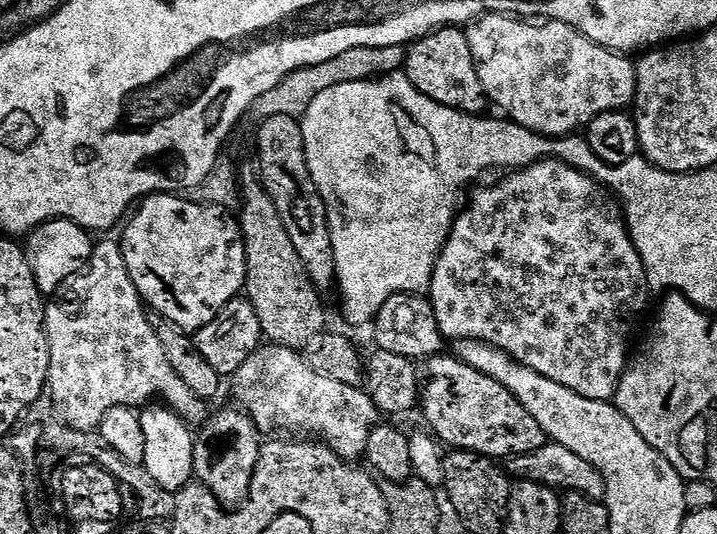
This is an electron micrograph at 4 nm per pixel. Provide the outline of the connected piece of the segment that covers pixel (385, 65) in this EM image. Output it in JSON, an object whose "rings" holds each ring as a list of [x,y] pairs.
{"rings":[[[382,46],[381,48],[355,48],[346,50],[346,54],[338,54],[338,58],[330,58],[330,62],[322,62],[314,66],[316,72],[309,72],[307,68],[299,68],[294,74],[290,74],[270,94],[262,94],[252,104],[250,109],[251,119],[259,122],[270,118],[274,114],[286,114],[303,118],[310,102],[322,94],[322,90],[330,90],[330,86],[342,86],[342,82],[362,82],[363,80],[375,80],[381,76],[388,76],[392,72],[401,71],[404,67],[406,52],[398,46]]]}

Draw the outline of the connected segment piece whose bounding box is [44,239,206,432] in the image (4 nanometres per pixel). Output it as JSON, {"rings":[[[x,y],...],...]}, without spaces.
{"rings":[[[115,239],[104,240],[101,244],[99,241],[92,249],[88,265],[76,276],[62,282],[56,295],[47,301],[44,314],[44,330],[48,333],[50,350],[47,391],[50,396],[52,392],[52,404],[63,423],[74,430],[96,432],[106,410],[114,410],[114,406],[140,410],[159,401],[156,400],[159,396],[182,419],[189,422],[205,419],[205,401],[198,399],[194,390],[188,389],[186,382],[174,374],[174,366],[170,366],[166,350],[162,350],[162,342],[158,342],[153,321],[148,321],[147,315],[146,305],[130,278],[130,270],[126,270],[126,258],[119,243]]]}

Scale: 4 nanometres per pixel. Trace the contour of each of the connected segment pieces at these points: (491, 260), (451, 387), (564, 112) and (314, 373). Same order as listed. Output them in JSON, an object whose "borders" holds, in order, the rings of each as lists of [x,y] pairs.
{"borders":[[[[539,160],[536,164],[509,171],[505,176],[508,176],[505,180],[500,180],[489,188],[477,187],[468,209],[466,204],[452,222],[452,233],[449,234],[446,246],[434,266],[432,284],[427,290],[440,332],[452,342],[457,340],[486,342],[502,350],[522,366],[530,366],[530,370],[542,374],[542,378],[550,378],[550,382],[558,382],[558,386],[566,386],[566,390],[582,394],[582,398],[611,401],[615,397],[616,387],[620,384],[630,359],[628,339],[632,336],[632,320],[628,316],[634,315],[636,307],[643,302],[644,296],[640,291],[645,291],[646,288],[644,263],[624,222],[622,205],[603,184],[596,183],[588,173],[580,172],[561,160]]],[[[441,354],[433,356],[427,361],[428,381],[423,381],[422,395],[419,397],[418,404],[422,409],[424,407],[424,420],[430,429],[432,436],[439,441],[441,445],[447,446],[452,450],[461,452],[477,452],[483,456],[493,458],[511,458],[537,452],[538,449],[546,443],[546,437],[542,426],[530,418],[530,413],[526,411],[526,406],[502,386],[502,382],[494,382],[494,378],[486,378],[478,370],[466,366],[462,361],[456,359],[452,354]]],[[[493,14],[472,21],[467,25],[466,35],[485,96],[505,112],[503,115],[511,123],[521,124],[538,136],[571,136],[587,129],[598,114],[617,111],[635,101],[635,63],[627,55],[598,46],[568,24],[557,26],[552,22],[529,22],[507,14]]],[[[279,346],[257,348],[254,354],[250,354],[250,358],[246,358],[246,362],[242,362],[236,375],[231,377],[230,384],[233,384],[232,392],[236,395],[235,403],[248,413],[261,433],[303,434],[308,438],[315,437],[317,441],[327,444],[330,450],[334,450],[334,454],[349,462],[359,461],[363,457],[370,430],[376,428],[382,420],[381,412],[374,406],[374,402],[363,387],[334,382],[334,378],[318,374],[318,370],[311,368],[295,348]]]]}

